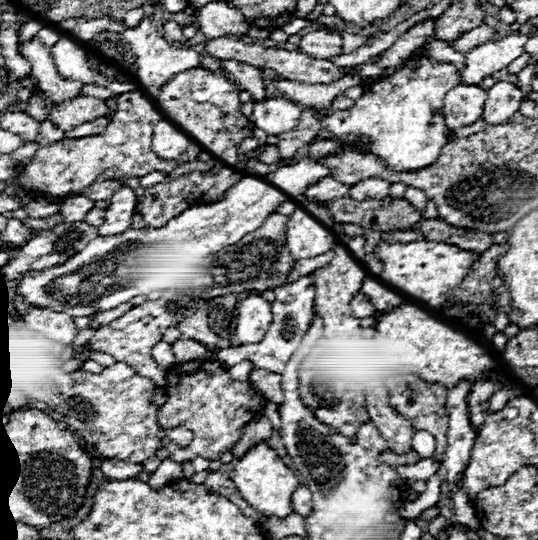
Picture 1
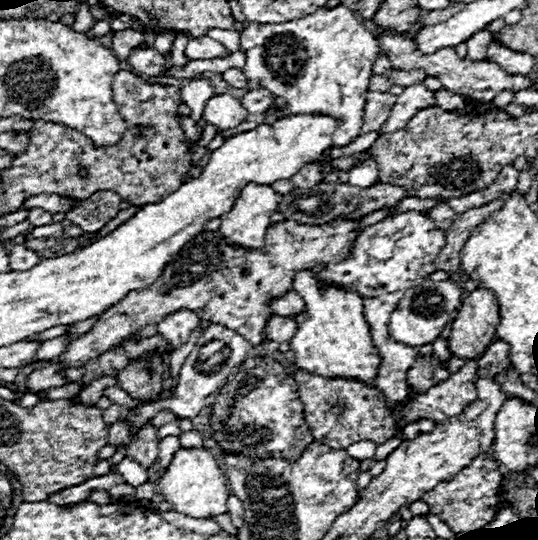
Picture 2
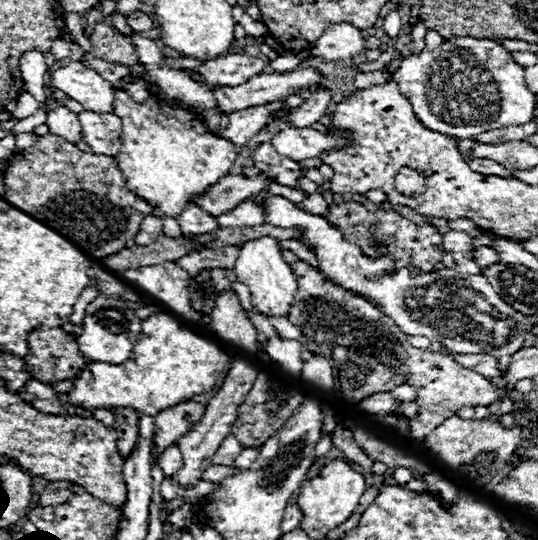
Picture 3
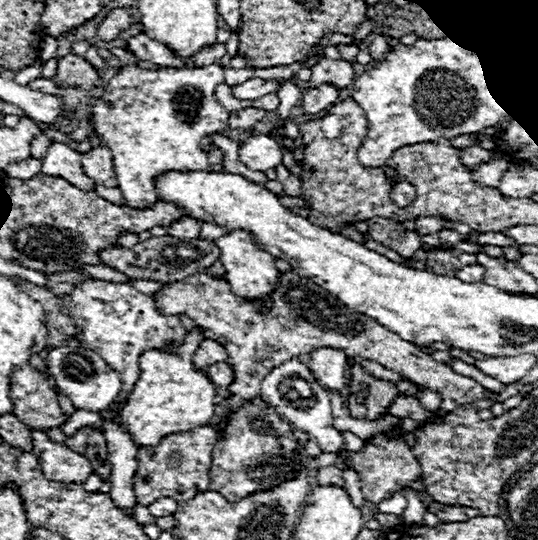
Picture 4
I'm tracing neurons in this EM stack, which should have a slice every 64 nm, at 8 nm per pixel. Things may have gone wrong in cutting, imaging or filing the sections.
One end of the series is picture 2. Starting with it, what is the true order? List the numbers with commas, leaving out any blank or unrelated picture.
2, 4, 1, 3

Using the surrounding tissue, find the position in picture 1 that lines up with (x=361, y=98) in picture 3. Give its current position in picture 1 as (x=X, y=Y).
(x=203, y=77)

